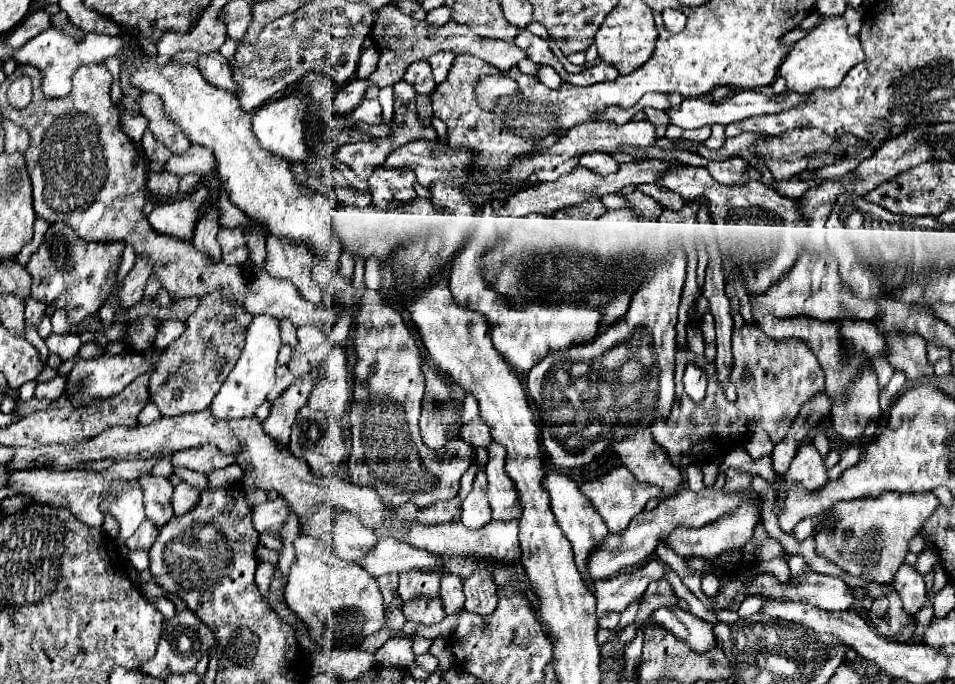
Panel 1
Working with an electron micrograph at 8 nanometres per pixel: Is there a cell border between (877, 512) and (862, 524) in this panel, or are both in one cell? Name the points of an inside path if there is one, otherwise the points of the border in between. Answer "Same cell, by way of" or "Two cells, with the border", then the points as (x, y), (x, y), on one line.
Same cell, by way of (869, 519)

